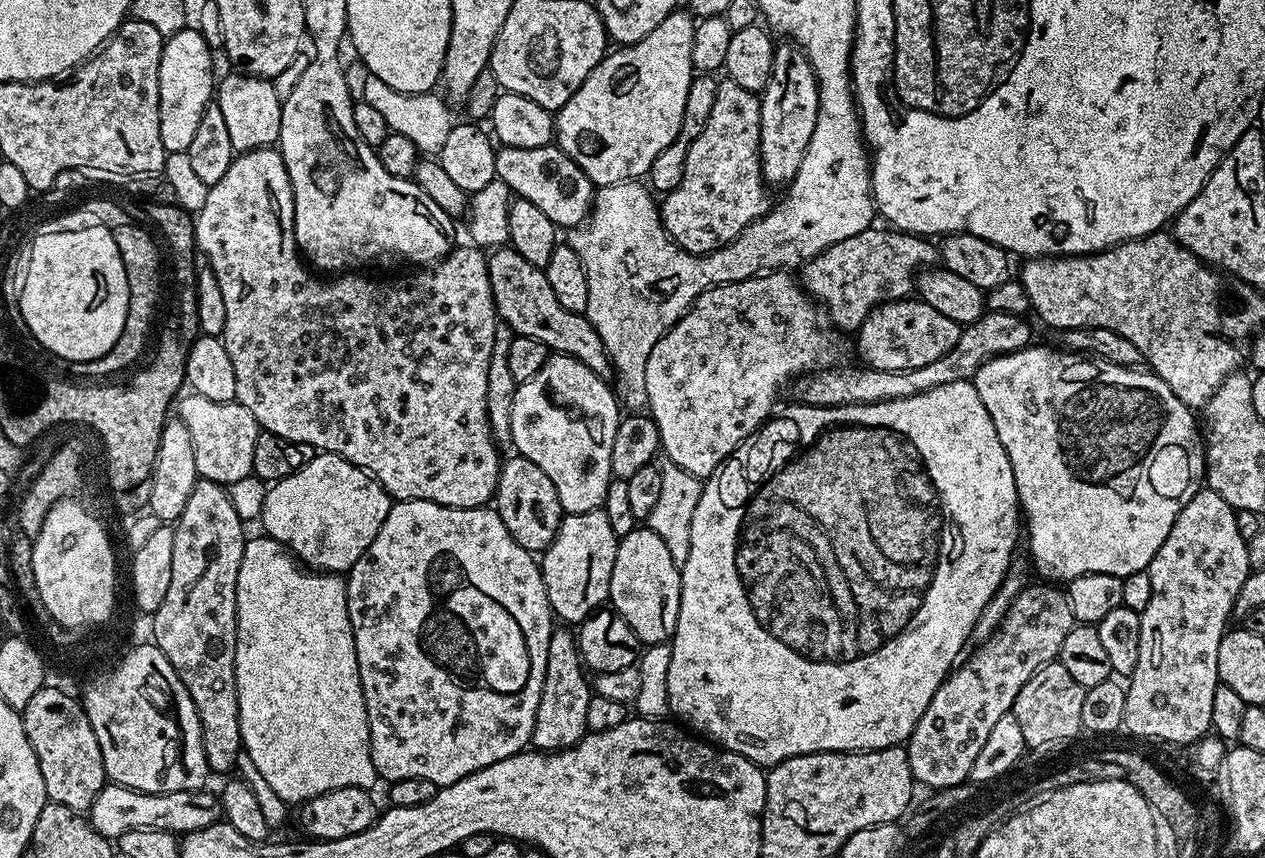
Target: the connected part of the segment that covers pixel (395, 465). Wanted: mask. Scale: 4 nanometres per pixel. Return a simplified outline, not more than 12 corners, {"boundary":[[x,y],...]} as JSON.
{"boundary":[[275,147],[194,217],[235,403],[393,501],[483,508],[475,246],[321,278]]}

